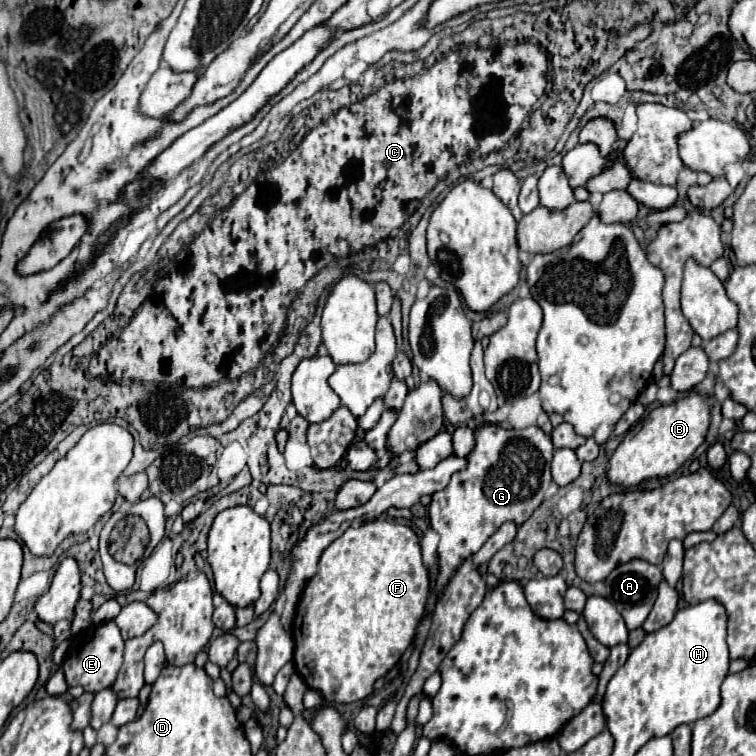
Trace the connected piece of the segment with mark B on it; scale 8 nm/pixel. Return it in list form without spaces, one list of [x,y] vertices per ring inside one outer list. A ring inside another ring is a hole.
[[[691,392],[673,404],[657,406],[647,418],[641,420],[641,424],[625,434],[623,442],[609,458],[607,480],[625,488],[637,488],[643,480],[657,480],[673,474],[703,444],[709,420],[711,412],[707,398],[697,392]]]

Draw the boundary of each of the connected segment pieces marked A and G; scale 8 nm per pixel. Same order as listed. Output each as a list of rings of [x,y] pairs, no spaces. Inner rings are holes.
[[[631,560],[627,564],[621,564],[607,576],[607,580],[605,580],[605,584],[607,584],[607,600],[623,616],[623,620],[627,624],[627,630],[635,630],[645,622],[645,618],[649,616],[649,612],[651,612],[651,608],[655,604],[657,586],[659,586],[661,580],[663,580],[661,568],[655,566],[655,564],[649,564],[645,560]]]
[[[481,426],[475,436],[477,446],[467,456],[469,466],[463,472],[453,474],[451,482],[441,492],[433,494],[427,508],[429,524],[441,536],[437,550],[439,578],[435,588],[439,596],[461,562],[473,556],[503,522],[511,520],[521,526],[543,502],[543,496],[551,484],[551,458],[555,446],[539,426],[523,430]]]

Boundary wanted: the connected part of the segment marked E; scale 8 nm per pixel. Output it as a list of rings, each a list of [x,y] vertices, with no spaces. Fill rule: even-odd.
[[[113,620],[97,624],[81,642],[77,642],[63,662],[63,672],[69,686],[83,686],[85,692],[101,692],[113,684],[123,664],[123,638]]]

